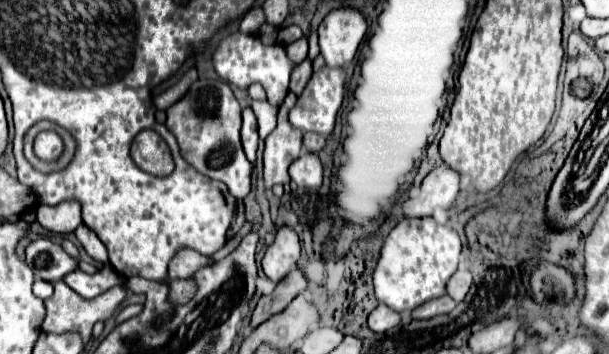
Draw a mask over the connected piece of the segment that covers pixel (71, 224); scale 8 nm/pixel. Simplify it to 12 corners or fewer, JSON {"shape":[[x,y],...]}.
{"shape":[[76,200],[54,208],[42,204],[36,220],[46,230],[68,234],[82,224]]}

